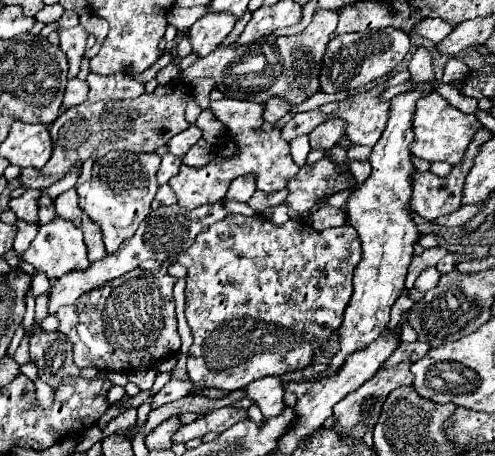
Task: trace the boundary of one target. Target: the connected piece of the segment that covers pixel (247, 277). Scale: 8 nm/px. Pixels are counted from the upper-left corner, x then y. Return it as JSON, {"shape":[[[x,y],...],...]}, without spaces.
{"shape":[[[230,215],[198,235],[194,245],[176,257],[176,263],[188,269],[184,313],[194,337],[188,351],[188,369],[192,367],[188,375],[194,381],[190,393],[196,393],[200,387],[236,391],[256,379],[280,377],[312,365],[316,353],[342,325],[344,309],[352,295],[352,273],[360,259],[362,245],[358,233],[348,225],[316,231],[300,219],[274,227],[260,215]]]}

